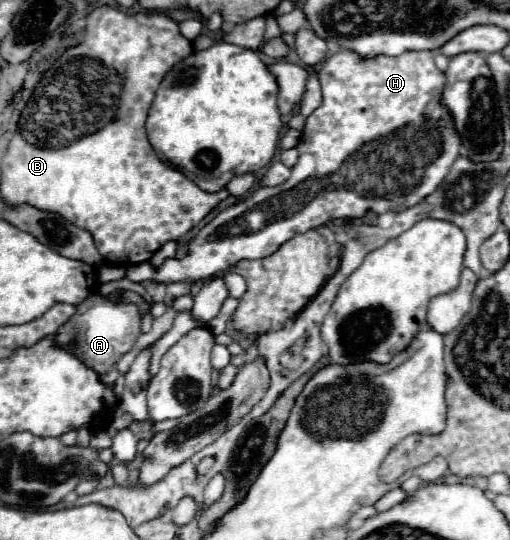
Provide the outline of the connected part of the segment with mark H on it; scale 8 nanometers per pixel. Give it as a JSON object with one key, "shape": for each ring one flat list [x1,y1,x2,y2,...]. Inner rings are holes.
{"shape":[[340,50,324,62,322,74,318,72,318,76,324,102,306,120,302,130,302,144,296,146,300,156,292,168,290,178,274,188,258,188,248,198,218,212,190,240,182,258,166,258,162,266,156,268,152,278,154,282,168,284,206,280,218,272,228,272,242,258,254,260,270,256,294,234,318,228,334,218,362,218,366,212,402,212,422,202,440,186,450,166,458,158,460,136,454,130,450,112,440,102,446,76,436,68,432,52,404,52,400,56,370,58,352,50],[256,214,260,216,260,224,252,222]]}

